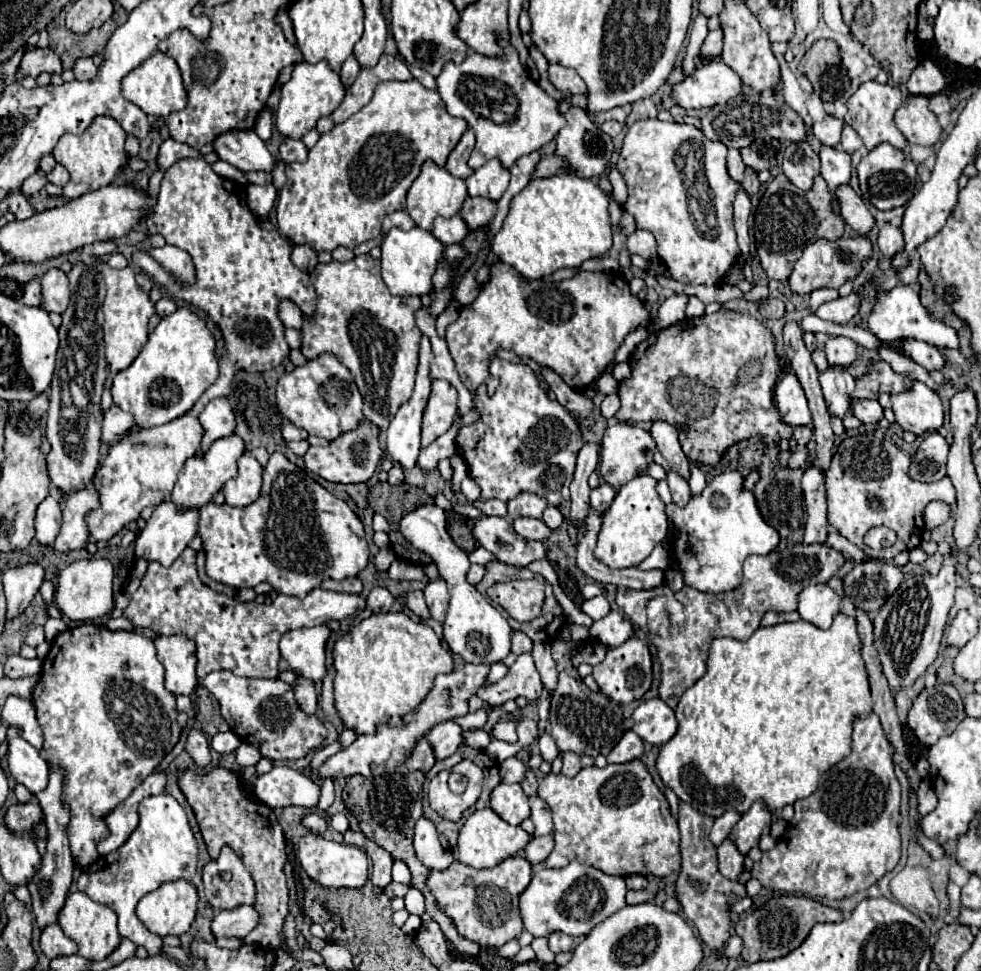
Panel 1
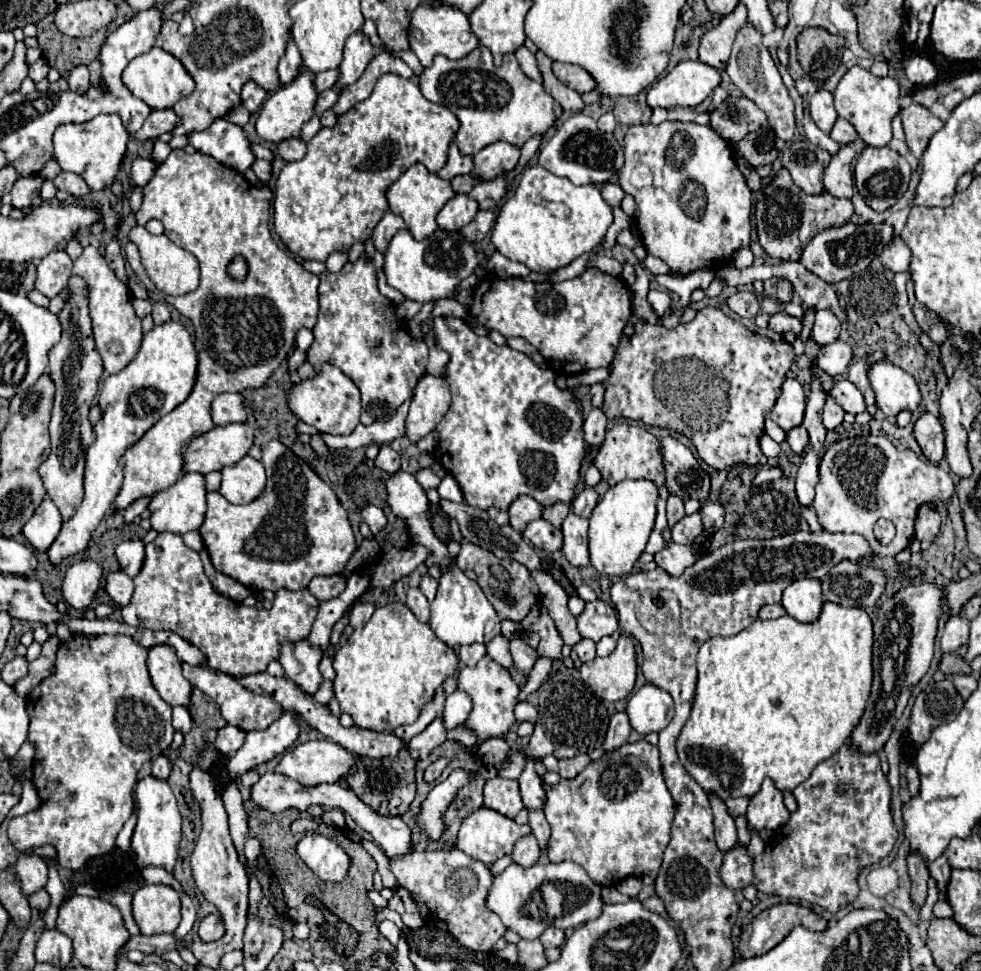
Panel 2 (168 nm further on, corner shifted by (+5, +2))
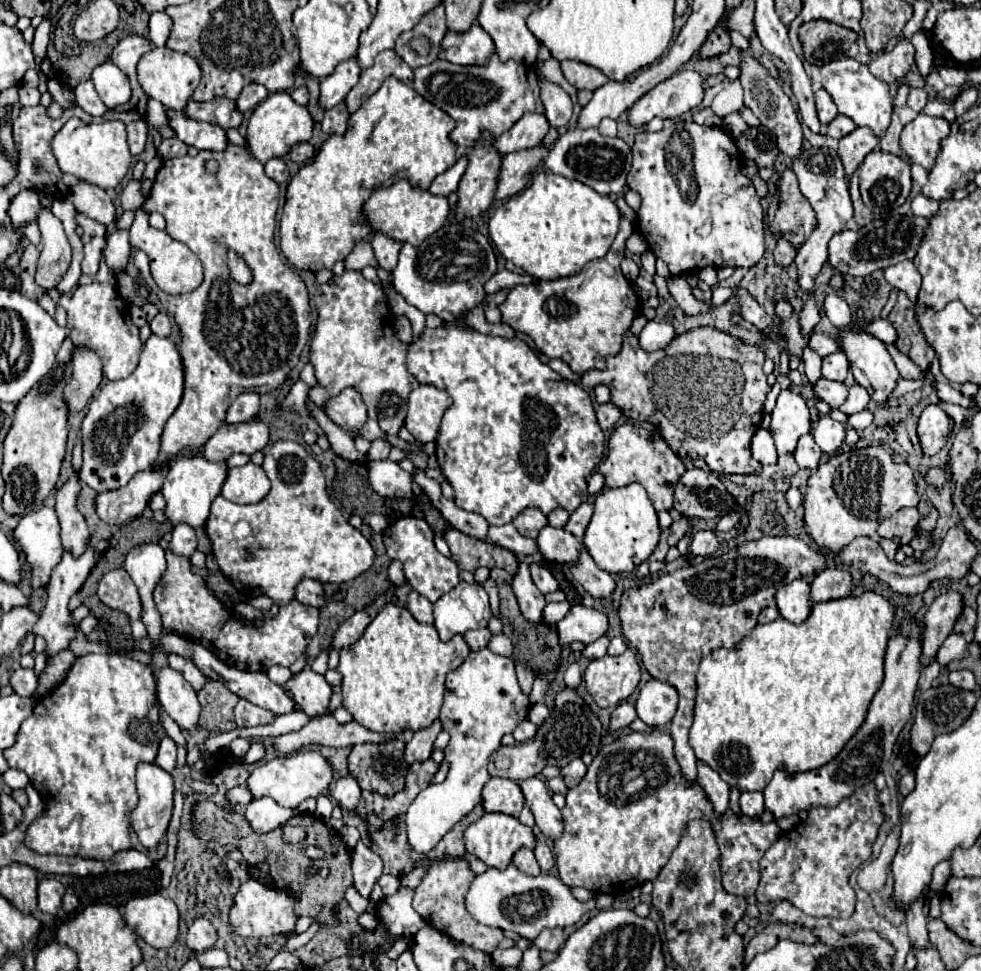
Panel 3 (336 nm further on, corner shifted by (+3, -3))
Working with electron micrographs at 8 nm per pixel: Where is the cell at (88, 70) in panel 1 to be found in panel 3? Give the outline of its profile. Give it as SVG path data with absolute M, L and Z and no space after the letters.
M92 81L80 83L80 85L74 89L74 93L76 93L76 105L82 107L88 115L92 115L92 117L102 117L102 115L106 113L106 105L100 101L100 97L98 97Z

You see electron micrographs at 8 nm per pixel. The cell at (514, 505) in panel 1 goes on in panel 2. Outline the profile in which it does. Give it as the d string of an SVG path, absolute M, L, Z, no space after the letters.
M518 496L512 504L510 504L510 524L522 532L524 526L536 518L542 516L542 506L530 498L530 496Z

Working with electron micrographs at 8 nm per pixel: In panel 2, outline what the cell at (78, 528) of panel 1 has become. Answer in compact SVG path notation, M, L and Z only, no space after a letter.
M168 320L166 324L154 326L142 338L142 346L136 358L118 374L112 374L104 380L98 404L102 408L102 418L94 424L96 442L86 452L86 472L84 472L84 490L86 496L78 506L76 514L62 522L62 530L56 536L54 544L48 548L52 564L60 564L66 556L86 550L90 534L96 530L98 522L104 518L112 500L116 498L122 484L122 470L118 458L122 452L132 446L142 434L152 428L162 416L180 406L192 392L198 376L198 352L194 348L192 336L182 322Z

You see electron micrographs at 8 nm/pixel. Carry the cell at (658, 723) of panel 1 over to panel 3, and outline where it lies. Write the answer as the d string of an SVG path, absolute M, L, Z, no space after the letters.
M650 679L640 689L636 711L638 711L638 717L648 727L666 727L676 713L676 705L678 705L676 689L664 681Z

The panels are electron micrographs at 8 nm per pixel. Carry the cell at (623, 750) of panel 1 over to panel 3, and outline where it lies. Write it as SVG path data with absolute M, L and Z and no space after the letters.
M620 703L610 719L610 729L620 729L620 727L628 727L632 721L636 719L636 709L634 703Z

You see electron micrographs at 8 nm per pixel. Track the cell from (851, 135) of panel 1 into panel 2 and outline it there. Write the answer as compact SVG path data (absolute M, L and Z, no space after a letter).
M838 118L836 124L834 124L834 128L832 128L832 132L830 132L830 138L836 140L842 146L842 144L852 144L858 138L858 134L856 134L854 126L848 120Z

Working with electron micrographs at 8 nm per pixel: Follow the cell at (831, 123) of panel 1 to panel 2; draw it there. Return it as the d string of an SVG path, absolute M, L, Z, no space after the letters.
M818 90L814 96L808 98L808 112L810 118L814 120L814 124L822 130L822 132L830 132L838 114L834 110L834 102L832 102L832 94L826 90Z

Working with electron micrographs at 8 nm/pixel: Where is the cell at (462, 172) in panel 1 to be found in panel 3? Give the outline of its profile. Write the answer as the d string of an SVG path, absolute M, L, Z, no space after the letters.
M460 157L448 171L444 171L442 175L438 175L432 185L430 185L430 193L436 193L440 197L448 197L450 193L456 193L458 191L458 183L460 183L460 177L464 175L466 171L466 165L468 165L468 159L466 157Z

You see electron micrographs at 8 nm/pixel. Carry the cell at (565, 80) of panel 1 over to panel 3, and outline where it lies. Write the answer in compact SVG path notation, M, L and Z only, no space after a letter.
M562 61L562 71L564 71L564 77L576 89L596 91L598 87L608 83L608 77L604 77L604 73L600 73L600 69L596 69L592 65L584 65L580 61Z

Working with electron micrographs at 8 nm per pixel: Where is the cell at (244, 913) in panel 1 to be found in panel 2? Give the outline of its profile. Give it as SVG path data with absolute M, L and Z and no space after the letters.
M208 914L202 922L200 922L200 928L198 928L198 936L202 938L202 942L214 942L214 940L220 940L224 936L226 928L222 924L222 920L214 914Z

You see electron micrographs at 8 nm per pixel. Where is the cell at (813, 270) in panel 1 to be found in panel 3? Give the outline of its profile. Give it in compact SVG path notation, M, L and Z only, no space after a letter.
M902 215L892 219L874 219L860 231L844 229L842 233L834 235L828 249L830 249L830 265L840 271L842 275L870 275L876 269L886 269L890 265L896 265L904 259L914 259L916 249L920 247L920 237L924 237L924 229L928 229L926 217L916 215Z

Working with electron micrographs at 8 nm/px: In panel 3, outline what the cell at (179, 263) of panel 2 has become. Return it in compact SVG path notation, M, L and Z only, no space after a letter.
M142 207L136 209L136 217L134 217L134 223L130 227L130 245L134 249L140 249L144 251L148 257L150 257L150 271L152 271L152 277L156 281L156 285L166 291L166 293L188 293L188 291L194 291L200 283L202 283L202 265L198 261L198 257L180 241L174 241L166 231L160 231L160 229L154 229L150 227L148 223L148 217L150 213L146 213Z

